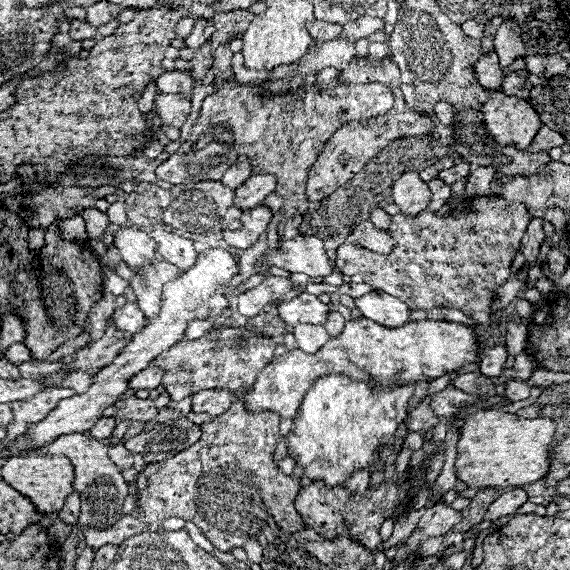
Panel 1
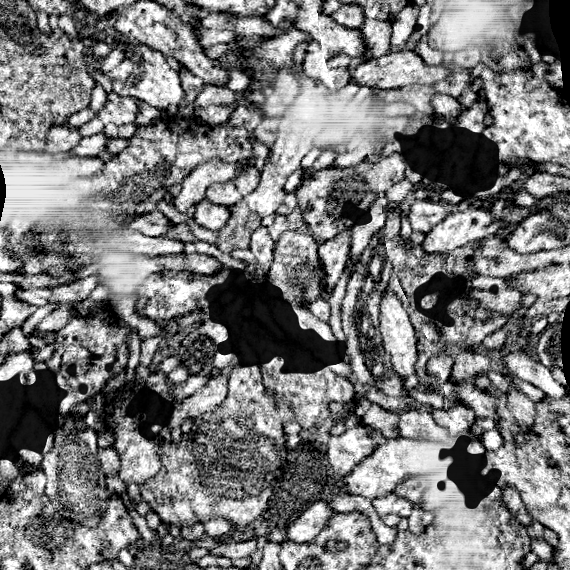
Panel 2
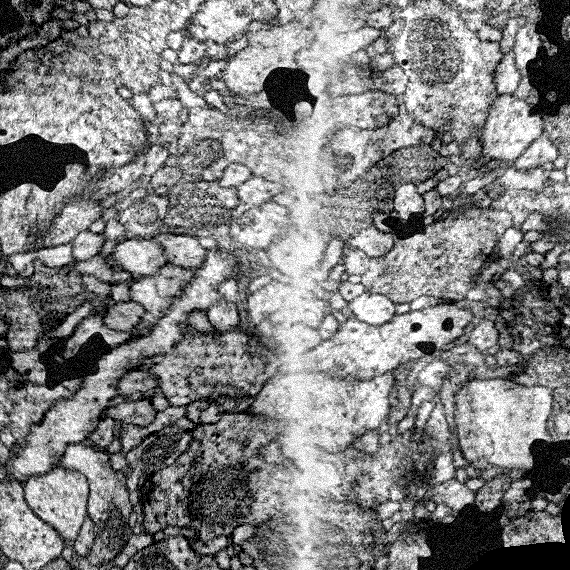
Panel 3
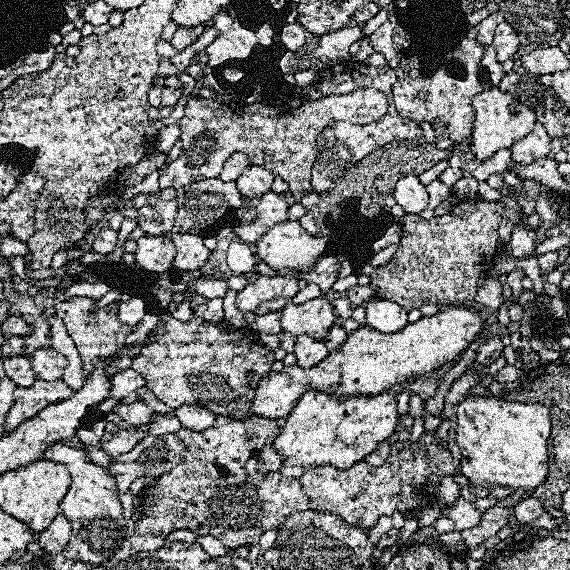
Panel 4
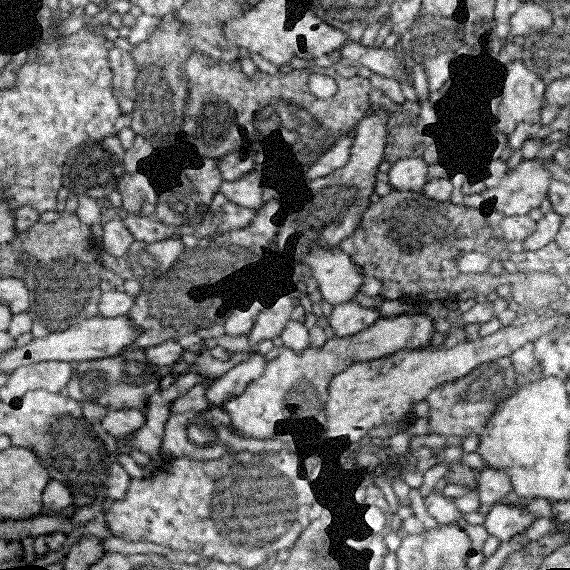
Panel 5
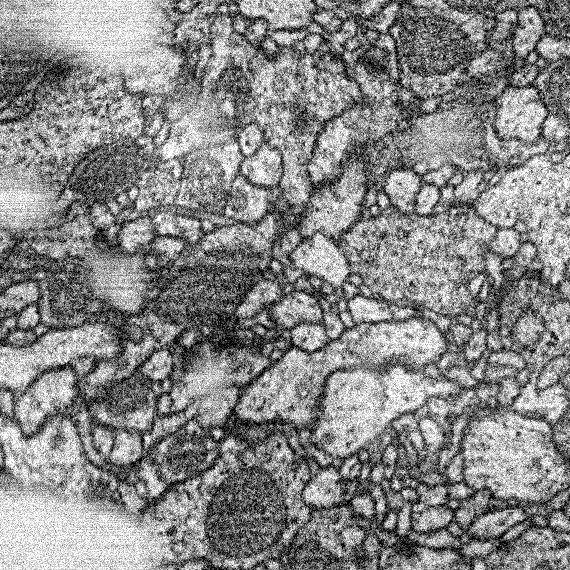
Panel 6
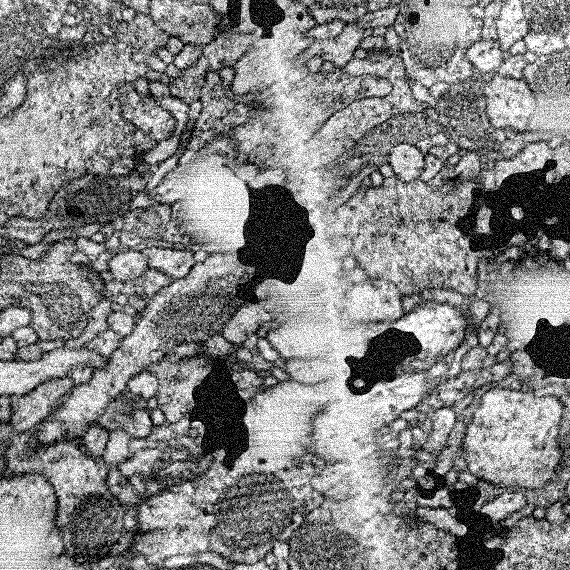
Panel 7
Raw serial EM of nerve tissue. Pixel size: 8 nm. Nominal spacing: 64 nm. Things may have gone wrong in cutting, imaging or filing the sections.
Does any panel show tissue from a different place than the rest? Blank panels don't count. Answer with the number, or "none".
2

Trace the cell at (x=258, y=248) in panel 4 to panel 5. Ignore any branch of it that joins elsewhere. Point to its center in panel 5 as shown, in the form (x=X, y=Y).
(x=335, y=276)

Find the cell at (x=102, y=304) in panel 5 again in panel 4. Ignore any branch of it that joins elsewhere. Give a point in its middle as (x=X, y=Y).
(x=131, y=313)

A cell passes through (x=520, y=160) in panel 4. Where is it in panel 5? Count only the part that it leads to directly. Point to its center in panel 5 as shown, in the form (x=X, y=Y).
(x=560, y=93)

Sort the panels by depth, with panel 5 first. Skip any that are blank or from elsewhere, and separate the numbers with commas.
5, 6, 7, 1, 3, 4

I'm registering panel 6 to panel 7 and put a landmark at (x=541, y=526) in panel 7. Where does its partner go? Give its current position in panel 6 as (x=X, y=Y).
(x=545, y=535)

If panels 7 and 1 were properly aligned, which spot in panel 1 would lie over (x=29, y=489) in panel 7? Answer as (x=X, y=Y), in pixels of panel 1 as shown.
(x=45, y=462)

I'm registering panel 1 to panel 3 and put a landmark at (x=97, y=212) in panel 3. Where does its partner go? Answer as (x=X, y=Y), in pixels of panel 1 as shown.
(x=105, y=195)

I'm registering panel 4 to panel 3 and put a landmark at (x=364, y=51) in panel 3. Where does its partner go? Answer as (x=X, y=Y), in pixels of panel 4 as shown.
(x=354, y=48)

